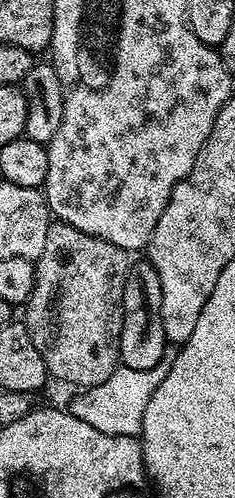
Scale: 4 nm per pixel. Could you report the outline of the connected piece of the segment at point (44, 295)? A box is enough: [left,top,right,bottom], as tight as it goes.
[24,222,132,389]

